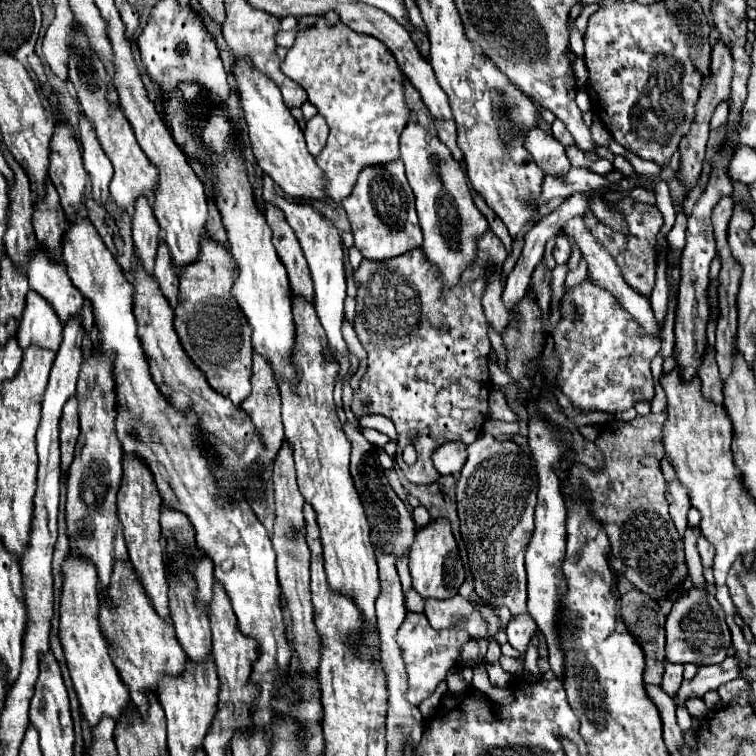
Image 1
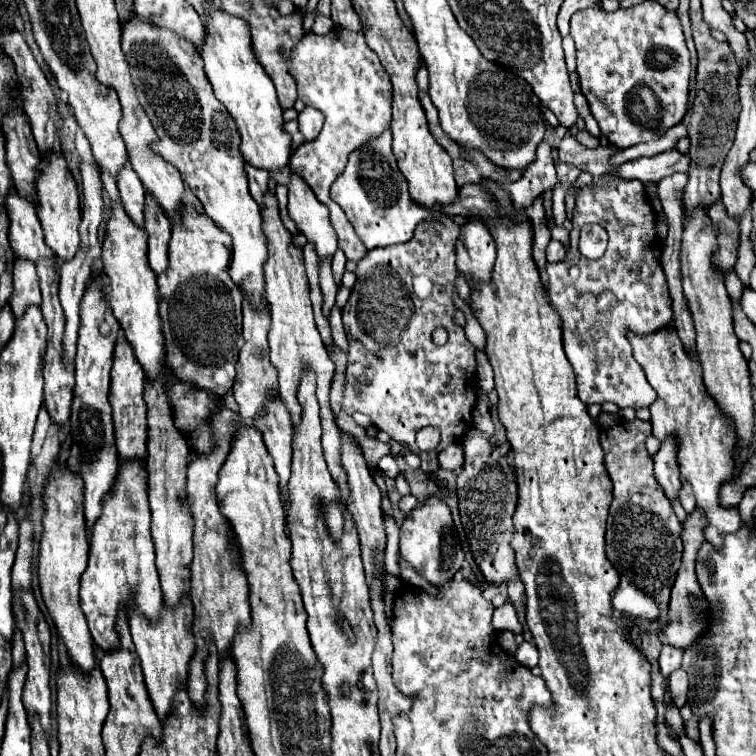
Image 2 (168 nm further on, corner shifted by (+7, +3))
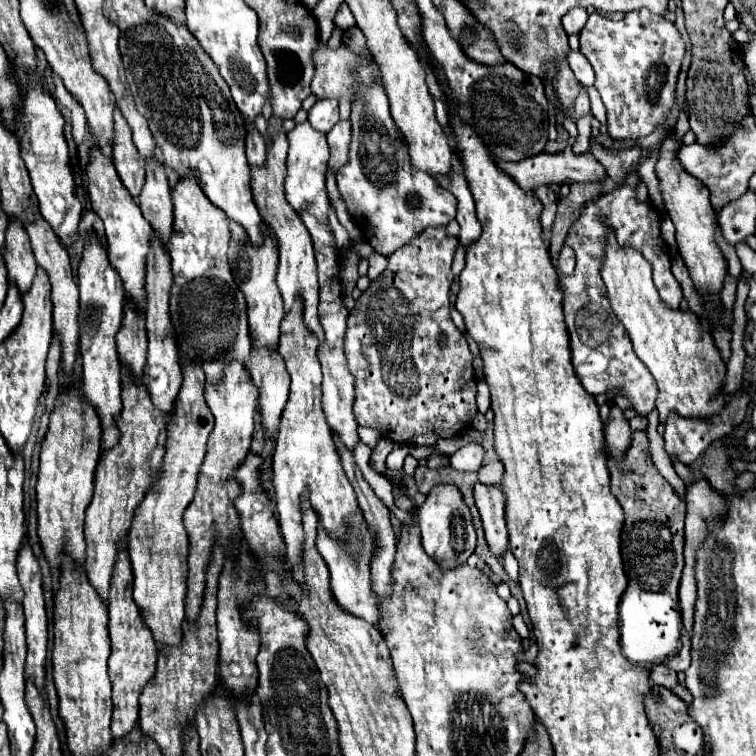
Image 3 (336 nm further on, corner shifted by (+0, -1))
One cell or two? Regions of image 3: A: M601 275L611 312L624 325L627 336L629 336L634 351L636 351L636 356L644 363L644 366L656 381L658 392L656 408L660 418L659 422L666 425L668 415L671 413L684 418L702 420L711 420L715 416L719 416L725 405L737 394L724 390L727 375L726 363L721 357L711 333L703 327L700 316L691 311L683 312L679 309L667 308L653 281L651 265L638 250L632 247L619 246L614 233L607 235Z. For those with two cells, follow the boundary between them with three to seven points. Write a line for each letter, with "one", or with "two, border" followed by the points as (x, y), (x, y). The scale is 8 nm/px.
A: one

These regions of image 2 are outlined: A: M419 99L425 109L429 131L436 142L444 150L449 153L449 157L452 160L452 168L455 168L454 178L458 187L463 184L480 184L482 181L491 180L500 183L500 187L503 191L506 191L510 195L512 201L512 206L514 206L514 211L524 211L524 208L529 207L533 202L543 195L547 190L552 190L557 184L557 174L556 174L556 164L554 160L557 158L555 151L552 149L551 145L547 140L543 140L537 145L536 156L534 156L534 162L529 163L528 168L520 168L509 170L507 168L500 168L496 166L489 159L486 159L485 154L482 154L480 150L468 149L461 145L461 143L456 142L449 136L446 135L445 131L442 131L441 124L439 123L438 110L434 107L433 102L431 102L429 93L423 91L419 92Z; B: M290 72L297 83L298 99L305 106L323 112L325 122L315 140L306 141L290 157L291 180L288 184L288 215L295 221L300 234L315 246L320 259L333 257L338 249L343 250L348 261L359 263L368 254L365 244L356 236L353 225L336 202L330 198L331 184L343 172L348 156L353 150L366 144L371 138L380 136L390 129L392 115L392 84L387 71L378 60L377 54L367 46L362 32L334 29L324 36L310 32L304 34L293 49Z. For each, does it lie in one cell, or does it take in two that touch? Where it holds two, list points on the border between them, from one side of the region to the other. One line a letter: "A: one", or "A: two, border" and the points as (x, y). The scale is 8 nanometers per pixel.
A: two, border (526, 169), (518, 179), (500, 183)
B: two, border (292, 173), (295, 172), (328, 209), (329, 220), (336, 234), (338, 248)

